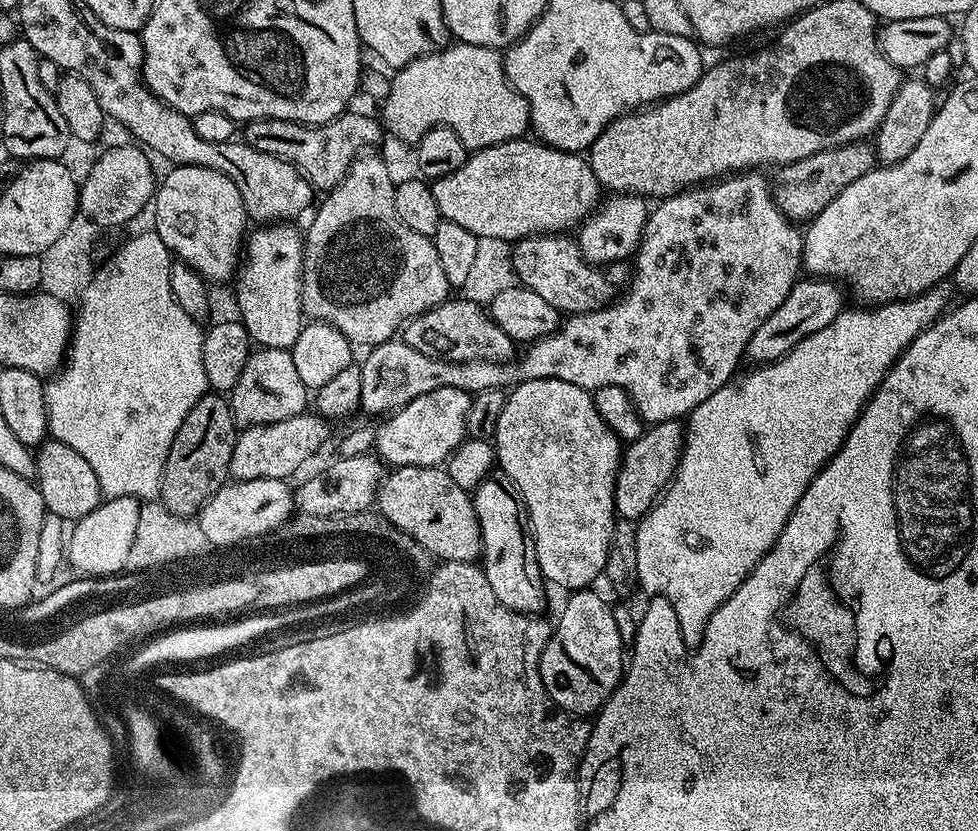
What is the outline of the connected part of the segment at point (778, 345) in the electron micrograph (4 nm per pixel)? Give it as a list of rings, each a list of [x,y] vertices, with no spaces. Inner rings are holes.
[[[827,278],[797,279],[790,294],[786,294],[782,306],[778,306],[778,310],[774,310],[774,314],[770,314],[770,318],[766,318],[766,322],[762,322],[758,330],[754,330],[754,338],[750,338],[748,343],[747,359],[756,360],[752,362],[757,365],[780,360],[788,355],[791,348],[798,346],[802,338],[818,330],[826,330],[826,326],[830,326],[830,322],[834,322],[834,318],[838,318],[838,314],[845,311],[843,291],[845,289],[837,281]]]

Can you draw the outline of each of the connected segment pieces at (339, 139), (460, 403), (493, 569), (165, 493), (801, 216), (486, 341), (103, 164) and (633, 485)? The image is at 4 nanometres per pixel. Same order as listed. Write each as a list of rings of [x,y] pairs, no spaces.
[[[345,110],[341,116],[335,116],[333,120],[325,124],[299,124],[293,120],[250,120],[243,125],[242,140],[243,143],[248,144],[254,150],[265,152],[290,162],[312,183],[313,189],[320,191],[321,188],[321,193],[327,194],[334,186],[338,186],[338,182],[342,182],[342,178],[358,157],[365,155],[369,150],[375,149],[372,147],[383,136],[386,136],[385,129],[377,117],[376,121],[374,117],[367,116],[364,112],[352,111]]]
[[[435,388],[408,404],[396,409],[384,425],[376,428],[374,452],[385,465],[405,468],[443,465],[449,456],[466,439],[466,414],[472,396],[460,388]]]
[[[493,471],[471,493],[482,534],[482,567],[494,598],[515,612],[543,613],[546,581],[540,572],[528,511],[520,491],[506,473]]]
[[[205,394],[186,414],[182,426],[178,426],[178,434],[174,434],[174,442],[170,446],[170,454],[166,458],[166,466],[160,483],[159,503],[177,516],[192,518],[199,513],[202,505],[208,501],[224,484],[229,483],[230,454],[234,454],[234,442],[238,435],[236,419],[232,417],[231,403],[223,395]]]
[[[868,142],[843,144],[837,148],[810,154],[810,158],[802,158],[779,169],[780,177],[774,180],[776,205],[793,221],[811,221],[822,209],[830,206],[830,202],[834,202],[834,198],[838,198],[838,194],[842,194],[842,190],[850,186],[850,182],[858,182],[862,174],[877,167],[877,164],[876,149]]]
[[[449,298],[418,314],[403,325],[402,339],[406,346],[418,350],[418,354],[432,356],[435,360],[452,360],[456,364],[475,360],[508,362],[514,356],[514,342],[506,330],[502,330],[502,326],[498,326],[498,322],[494,322],[487,311],[472,300]]]
[[[135,143],[108,148],[92,164],[78,188],[78,208],[86,218],[104,228],[128,224],[144,207],[149,207],[158,187],[158,176],[152,173],[149,153]]]
[[[667,420],[651,425],[623,449],[614,486],[614,506],[619,519],[639,522],[655,506],[680,465],[685,431],[685,425],[680,420]]]

